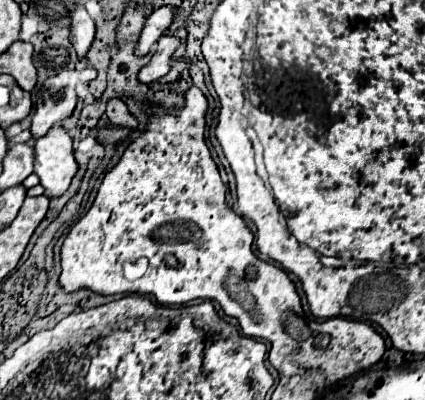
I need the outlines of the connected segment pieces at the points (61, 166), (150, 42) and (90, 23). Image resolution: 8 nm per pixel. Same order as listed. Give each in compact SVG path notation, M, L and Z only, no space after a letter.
M52 126L34 142L34 174L50 196L60 196L68 190L78 164L72 152L72 138L60 126Z
M162 6L146 18L146 24L140 32L140 38L138 38L136 46L134 46L134 54L138 58L146 56L150 52L150 48L158 42L158 38L168 30L168 26L172 24L172 16L174 16L174 8Z
M76 6L74 14L72 14L72 26L70 26L70 42L76 48L78 56L84 58L84 54L88 52L92 40L94 40L94 20L88 16L84 6Z

